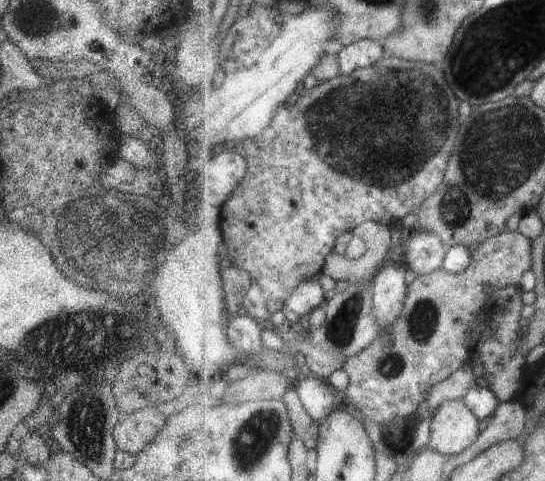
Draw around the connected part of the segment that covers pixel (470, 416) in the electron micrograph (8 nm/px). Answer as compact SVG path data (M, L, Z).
M448 400L434 412L429 448L442 454L463 454L482 435L482 424L465 400Z

